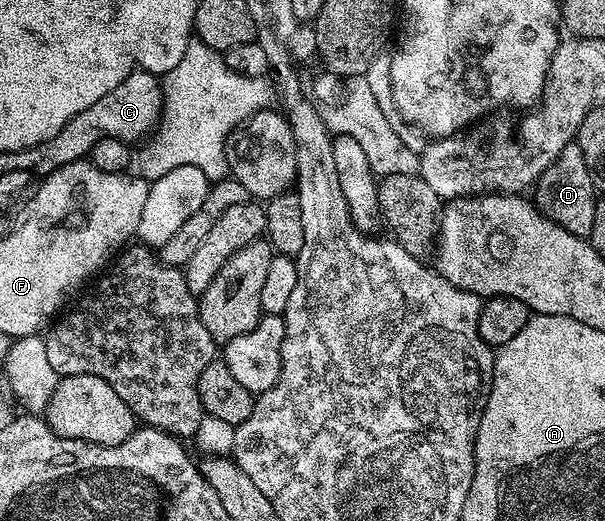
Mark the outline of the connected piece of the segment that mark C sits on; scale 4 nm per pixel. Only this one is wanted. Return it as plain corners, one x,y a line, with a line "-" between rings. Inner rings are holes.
135,68
119,86
108,92
108,96
100,96
92,108
84,108
84,112
72,116
72,120
56,132
58,162
72,164
83,161
90,149
105,138
119,138
122,142
137,144
146,133
149,135
157,127
161,116
162,88
159,79
146,70

